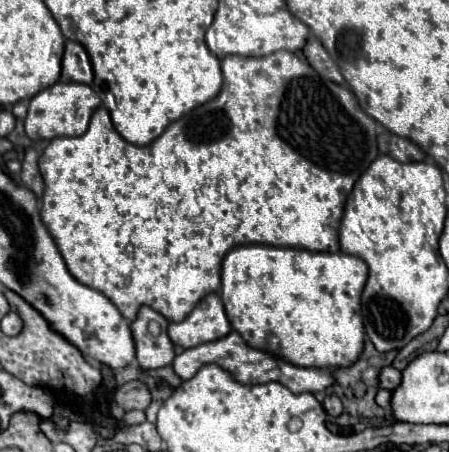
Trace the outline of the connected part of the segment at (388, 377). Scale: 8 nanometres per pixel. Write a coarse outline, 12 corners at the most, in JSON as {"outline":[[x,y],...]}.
{"outline":[[385,367],[379,375],[381,389],[397,389],[401,371]]}

